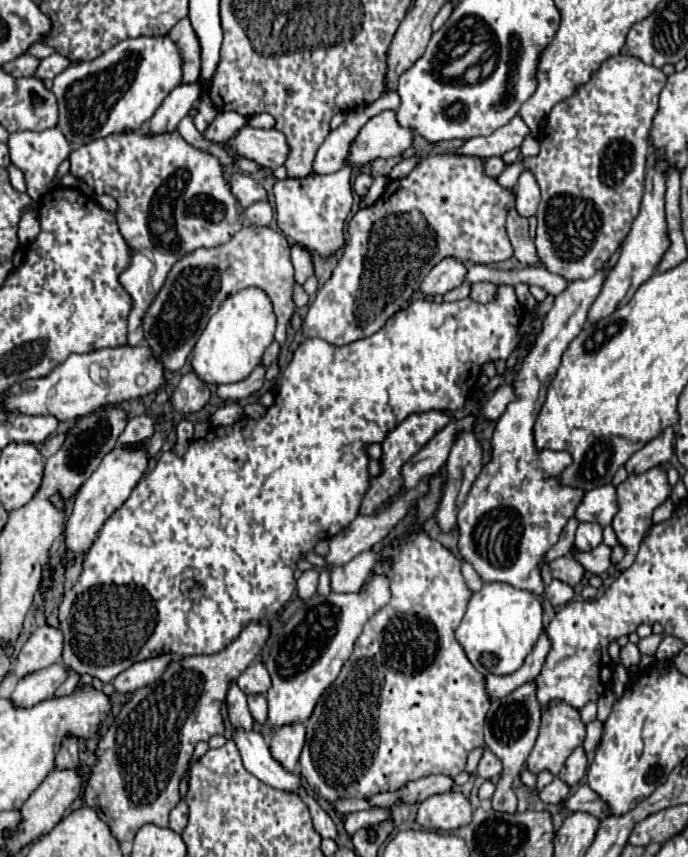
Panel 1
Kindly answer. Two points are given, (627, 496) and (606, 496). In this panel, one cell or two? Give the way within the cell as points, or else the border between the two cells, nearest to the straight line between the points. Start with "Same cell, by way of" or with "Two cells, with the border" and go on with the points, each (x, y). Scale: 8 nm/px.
Two cells, with the border (611, 525), (614, 516), (618, 513), (619, 510), (616, 487)

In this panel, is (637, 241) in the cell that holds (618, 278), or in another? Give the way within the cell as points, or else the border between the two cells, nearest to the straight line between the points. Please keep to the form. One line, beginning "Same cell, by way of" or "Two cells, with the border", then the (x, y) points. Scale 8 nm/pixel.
Same cell, by way of (626, 263)

